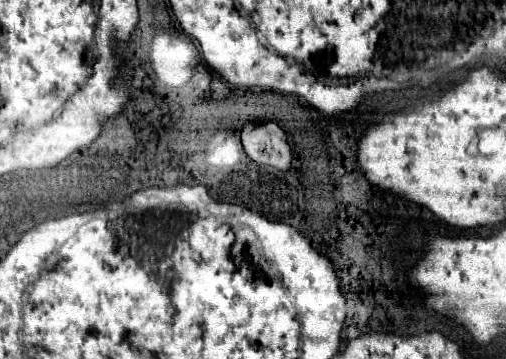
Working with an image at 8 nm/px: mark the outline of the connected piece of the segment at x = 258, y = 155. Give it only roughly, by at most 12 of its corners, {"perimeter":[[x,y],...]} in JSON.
{"perimeter":[[247,122],[241,142],[247,156],[287,172],[293,150],[275,124]]}

